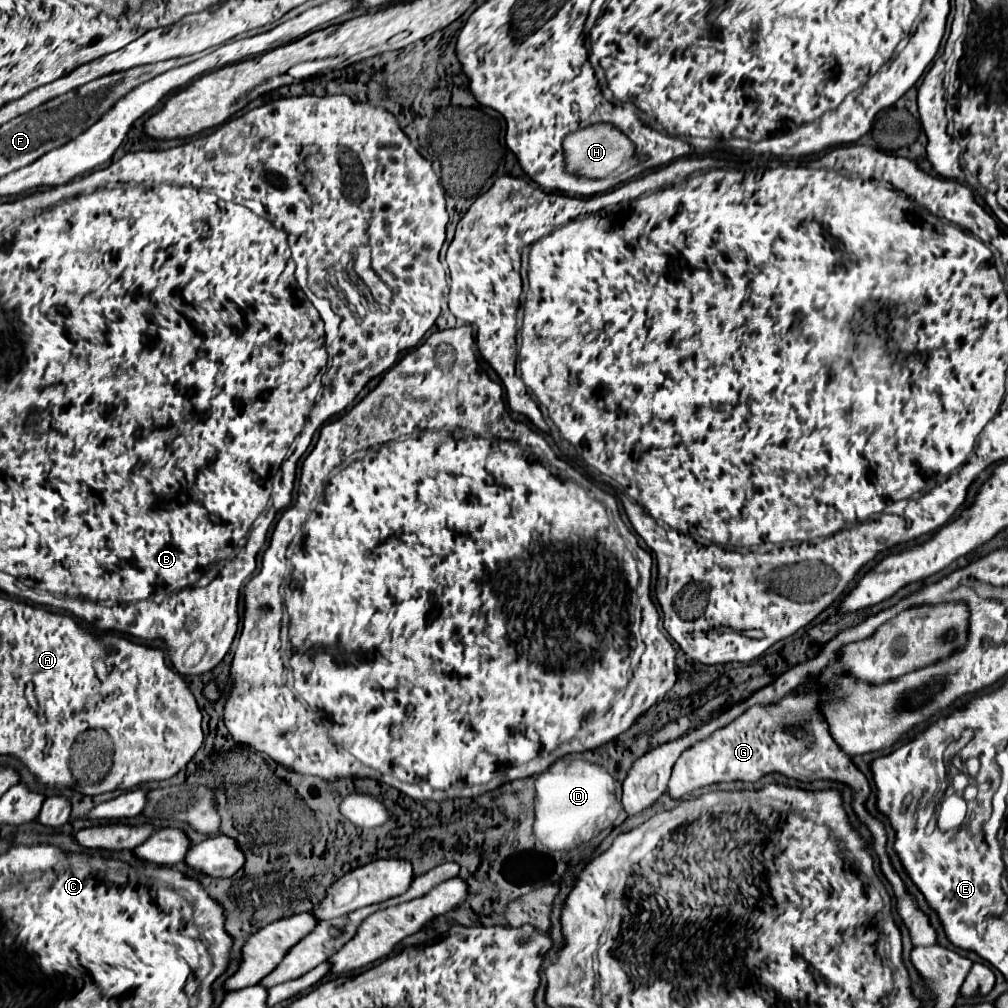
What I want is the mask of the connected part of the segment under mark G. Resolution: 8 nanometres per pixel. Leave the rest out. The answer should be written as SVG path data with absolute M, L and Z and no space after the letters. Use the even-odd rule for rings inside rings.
M818 684L802 686L798 694L790 694L790 698L784 698L782 704L774 706L754 706L748 712L744 712L740 718L736 718L732 724L726 728L716 730L710 738L694 744L694 748L686 750L672 772L672 778L668 782L668 796L672 800L682 800L684 796L690 796L696 788L718 784L718 782L758 782L762 776L770 772L778 772L786 778L794 780L832 780L846 784L852 790L852 808L856 818L868 826L872 834L872 850L880 860L880 872L884 878L890 882L896 900L898 900L898 914L902 922L906 924L910 932L910 940L914 946L932 946L936 944L936 932L930 926L928 918L918 910L914 898L906 892L902 878L894 872L890 866L888 854L886 854L886 832L884 824L872 816L866 814L864 810L864 800L870 794L870 784L866 776L852 764L850 756L838 750L828 734L828 726L822 722L816 706L816 690ZM810 690L810 694L806 694Z

